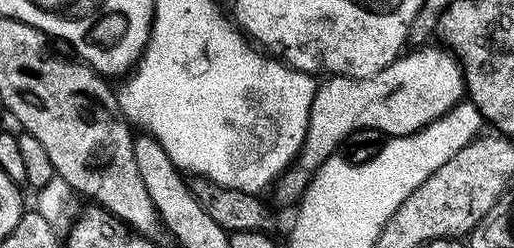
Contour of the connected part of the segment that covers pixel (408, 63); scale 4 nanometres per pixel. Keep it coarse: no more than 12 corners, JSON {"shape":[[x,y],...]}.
{"shape":[[448,49],[314,89],[301,151],[275,183],[296,203],[363,128],[407,136],[466,97]]}

